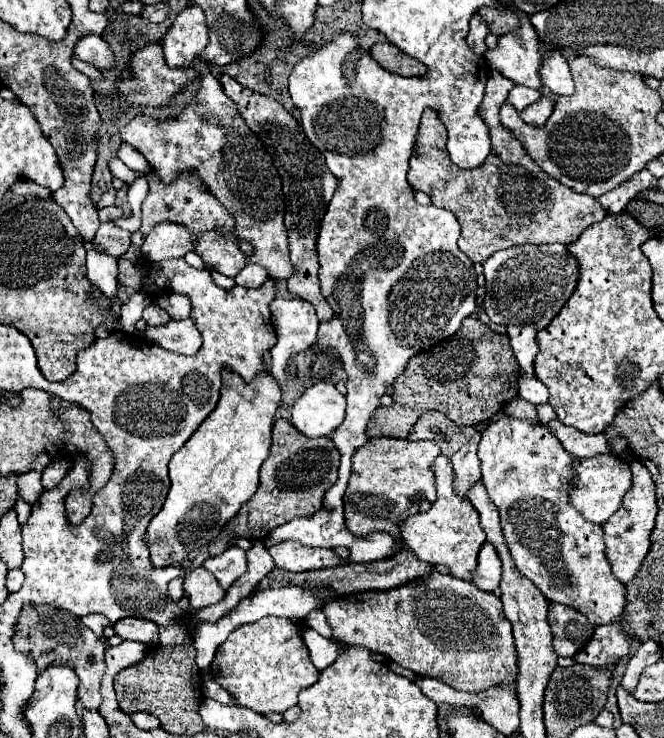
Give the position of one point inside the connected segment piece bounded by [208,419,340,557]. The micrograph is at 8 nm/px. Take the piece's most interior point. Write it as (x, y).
(299, 470)

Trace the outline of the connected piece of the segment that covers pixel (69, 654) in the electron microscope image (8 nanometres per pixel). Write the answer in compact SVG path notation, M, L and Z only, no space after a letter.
M44 603L24 605L14 625L12 643L16 651L28 655L34 661L34 665L38 667L38 675L42 675L52 665L72 667L80 679L76 689L78 699L86 705L86 709L98 709L98 703L100 703L98 687L100 687L100 679L104 671L102 657L104 657L106 645L80 621L78 615L72 615L70 611L58 609L54 605L44 605Z

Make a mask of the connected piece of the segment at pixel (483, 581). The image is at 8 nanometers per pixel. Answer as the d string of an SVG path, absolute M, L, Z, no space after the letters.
M486 541L478 553L478 565L472 571L472 585L480 591L494 591L502 577L502 565L496 549Z

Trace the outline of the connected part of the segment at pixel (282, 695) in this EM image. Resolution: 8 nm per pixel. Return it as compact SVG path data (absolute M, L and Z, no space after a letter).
M264 617L262 621L236 627L216 651L212 661L214 681L236 699L236 705L260 715L284 713L298 703L298 693L314 685L320 677L300 633L304 627L304 621L288 617Z

